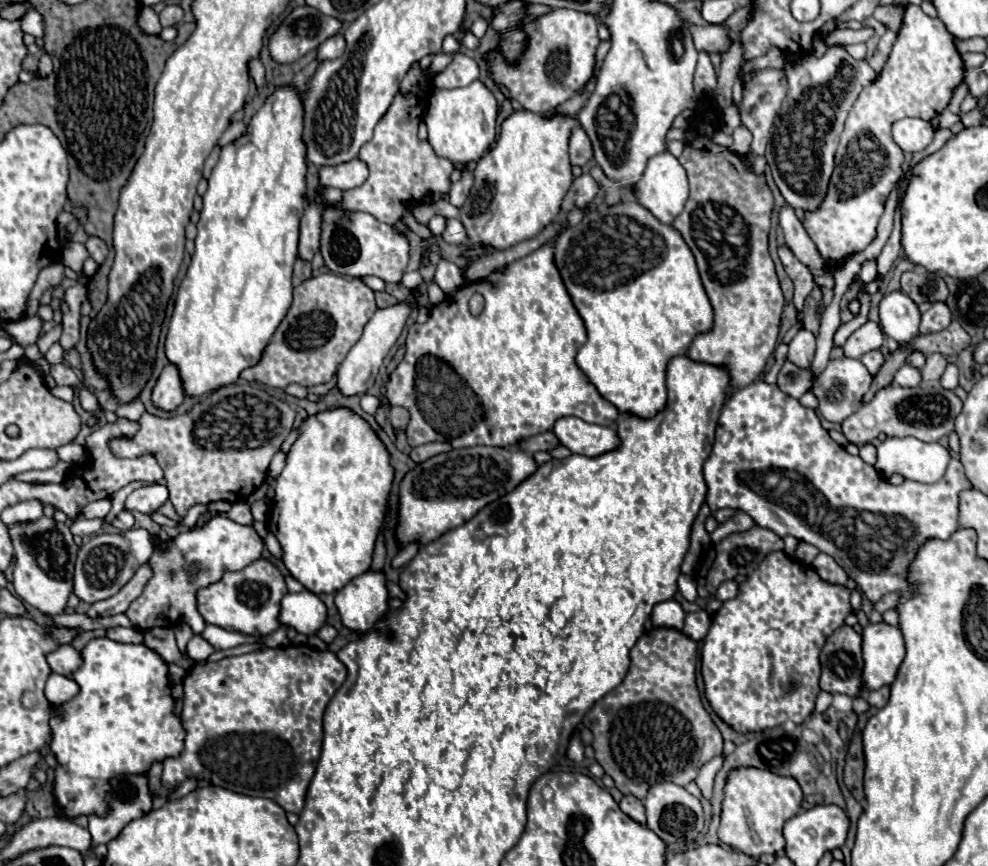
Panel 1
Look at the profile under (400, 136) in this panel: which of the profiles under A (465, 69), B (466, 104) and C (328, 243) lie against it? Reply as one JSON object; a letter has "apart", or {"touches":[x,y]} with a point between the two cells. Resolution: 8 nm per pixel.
{"A":{"touches":[430,83]},"B":{"touches":[439,154]},"C":{"touches":[366,212]}}

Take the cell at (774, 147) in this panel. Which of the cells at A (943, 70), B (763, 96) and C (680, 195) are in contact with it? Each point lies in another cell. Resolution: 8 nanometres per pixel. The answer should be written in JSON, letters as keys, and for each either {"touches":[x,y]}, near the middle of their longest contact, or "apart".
{"A":{"touches":[838,144]},"B":{"touches":[777,111]},"C":"apart"}

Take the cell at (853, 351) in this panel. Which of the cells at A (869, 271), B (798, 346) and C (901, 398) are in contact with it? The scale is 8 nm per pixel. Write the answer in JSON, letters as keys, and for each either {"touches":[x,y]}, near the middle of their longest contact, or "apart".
{"A":"apart","B":"apart","C":"apart"}

